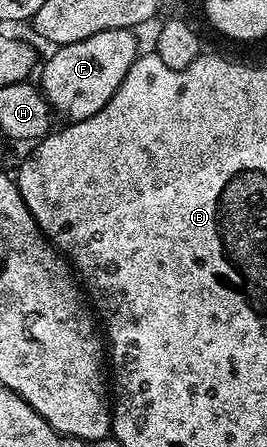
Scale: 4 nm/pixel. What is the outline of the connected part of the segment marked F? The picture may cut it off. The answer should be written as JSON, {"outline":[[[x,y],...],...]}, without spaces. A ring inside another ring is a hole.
{"outline":[[[131,28],[102,30],[102,34],[90,34],[90,38],[82,38],[82,42],[59,45],[45,64],[43,61],[38,72],[38,87],[53,110],[68,112],[69,121],[85,120],[98,114],[98,110],[114,98],[114,90],[122,86],[126,70],[130,70],[136,57],[141,55],[136,35]]]}

